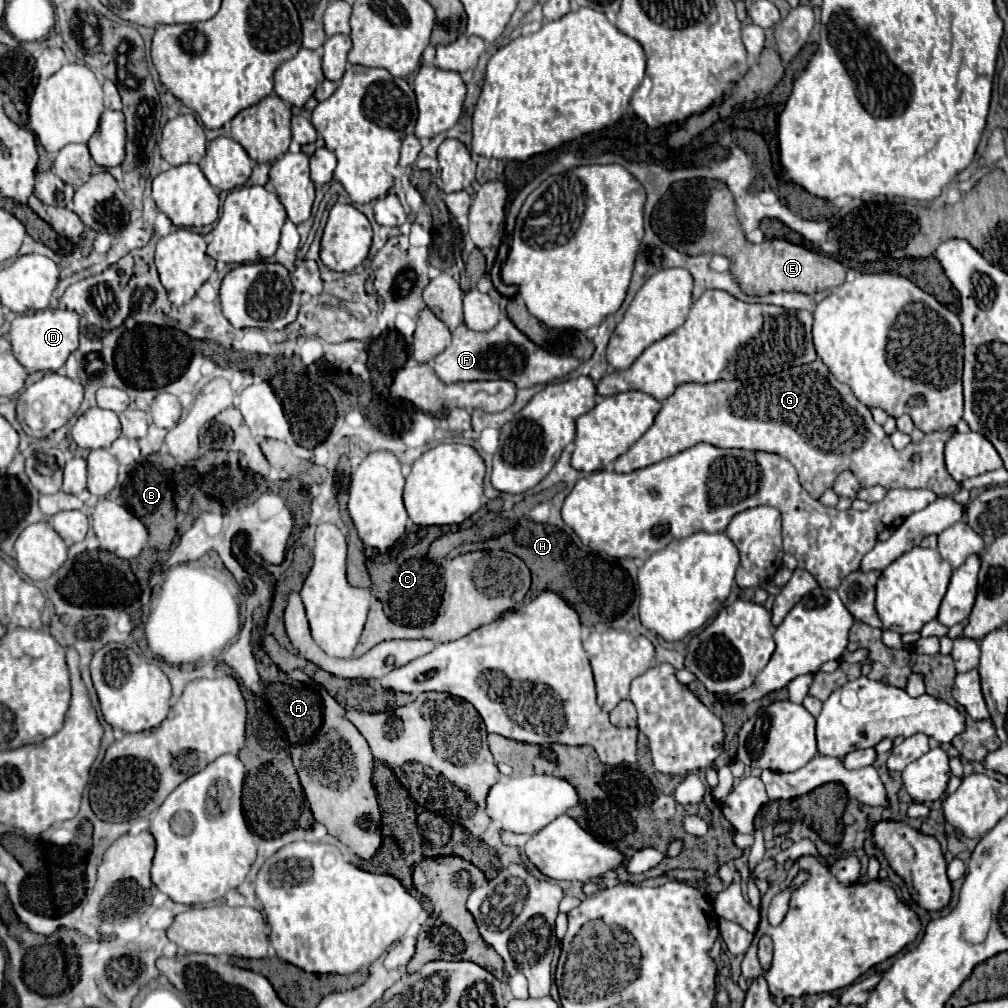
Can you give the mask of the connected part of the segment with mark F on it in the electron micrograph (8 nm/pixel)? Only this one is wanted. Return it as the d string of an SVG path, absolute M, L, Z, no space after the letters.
M502 317L498 321L496 327L492 327L490 331L472 331L468 329L464 323L458 325L452 333L452 343L448 349L444 349L436 359L434 359L434 371L436 375L440 375L440 379L444 383L456 383L456 381L484 381L484 379L508 379L514 381L518 389L522 387L534 387L534 385L542 385L554 379L564 377L566 373L574 371L580 365L580 359L572 357L572 355L556 355L550 353L538 345L534 345L508 317Z

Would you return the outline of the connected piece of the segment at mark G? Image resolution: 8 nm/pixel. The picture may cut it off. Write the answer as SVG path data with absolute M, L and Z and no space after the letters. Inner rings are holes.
M816 359L814 363L806 363L804 367L790 367L788 371L776 375L764 375L750 383L740 381L714 381L714 383L682 383L676 391L662 403L660 413L654 419L654 425L624 453L616 459L614 469L618 473L630 473L642 469L646 465L658 463L666 457L672 457L696 443L710 443L716 447L740 447L750 451L768 451L786 457L798 471L802 487L814 497L820 499L822 493L832 487L836 475L844 469L852 471L862 487L880 485L884 489L930 489L938 497L940 495L954 495L960 485L948 475L944 465L944 447L946 441L956 435L956 427L948 427L942 431L928 433L920 443L910 443L906 449L898 451L892 447L890 437L872 419L872 413L866 405L862 405L852 389L830 373L830 369ZM920 453L920 463L912 463L910 455Z

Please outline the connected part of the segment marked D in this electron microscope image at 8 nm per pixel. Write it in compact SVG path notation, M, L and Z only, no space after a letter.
M44 309L28 315L18 315L12 321L12 329L8 333L14 349L14 357L30 371L58 371L70 353L78 349L80 337L80 315L70 309Z

